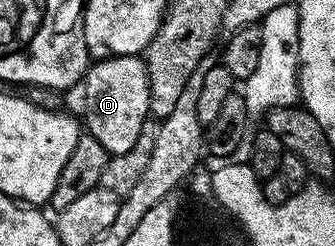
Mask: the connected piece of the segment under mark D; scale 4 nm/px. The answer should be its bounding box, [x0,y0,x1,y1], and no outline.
[82,56,150,156]

